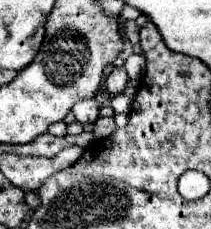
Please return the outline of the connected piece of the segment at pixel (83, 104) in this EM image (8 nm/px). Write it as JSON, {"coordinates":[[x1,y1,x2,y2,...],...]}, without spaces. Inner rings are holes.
{"coordinates":[[86,98,86,100,80,100,76,102,76,106,72,108,74,116,78,122,94,122,98,118,98,104,94,98]]}

